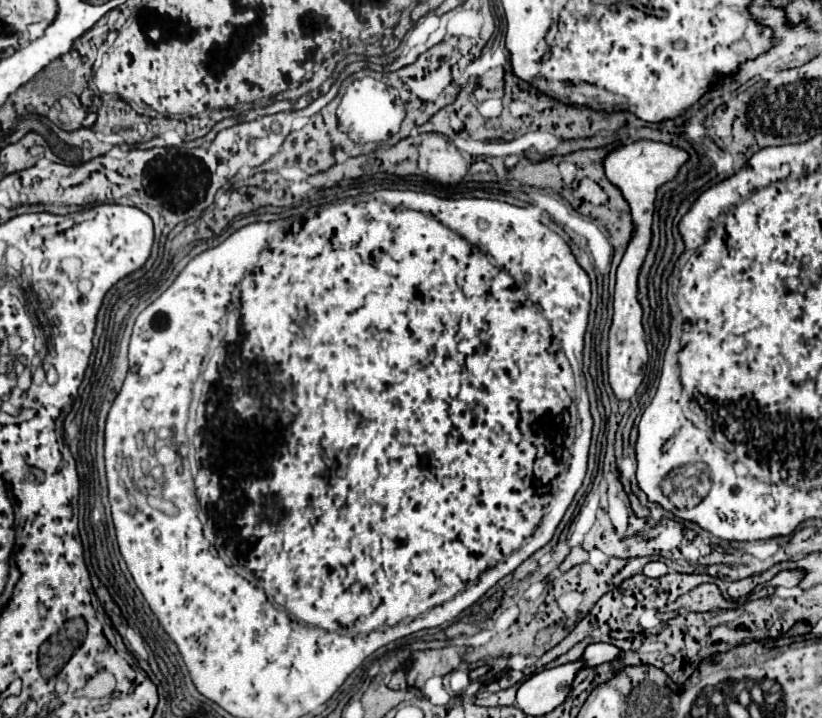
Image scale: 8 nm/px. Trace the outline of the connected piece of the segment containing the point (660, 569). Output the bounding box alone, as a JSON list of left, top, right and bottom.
[644,561,668,577]

